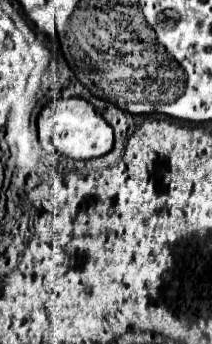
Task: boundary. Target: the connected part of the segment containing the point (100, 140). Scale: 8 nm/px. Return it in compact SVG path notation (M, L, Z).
M60 98L56 102L46 104L38 116L38 132L40 132L42 118L44 124L48 118L48 142L50 146L54 146L54 152L60 156L68 156L74 160L90 160L108 154L114 146L112 126L84 98L68 98L68 100Z

